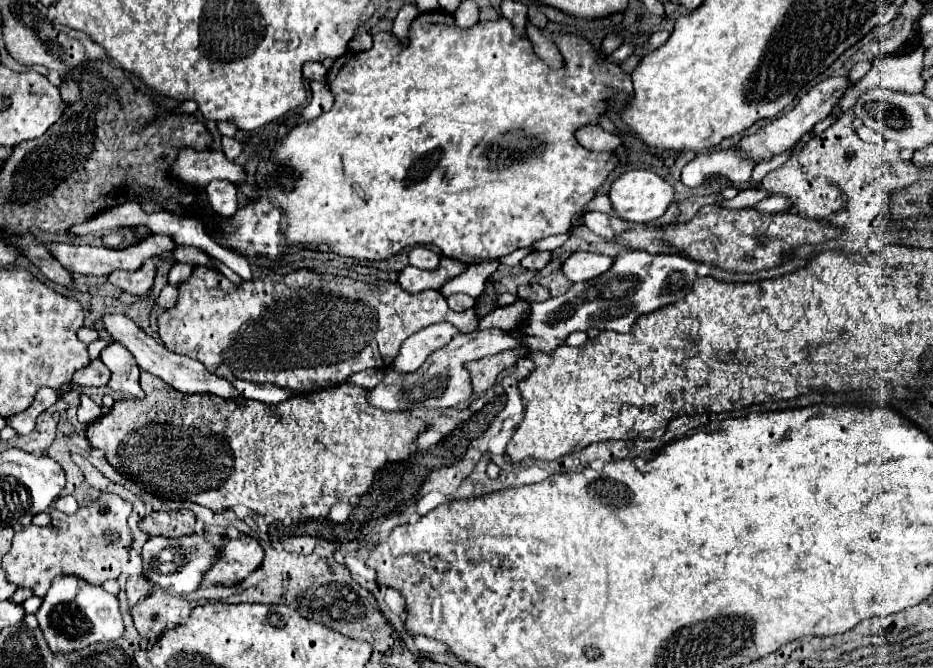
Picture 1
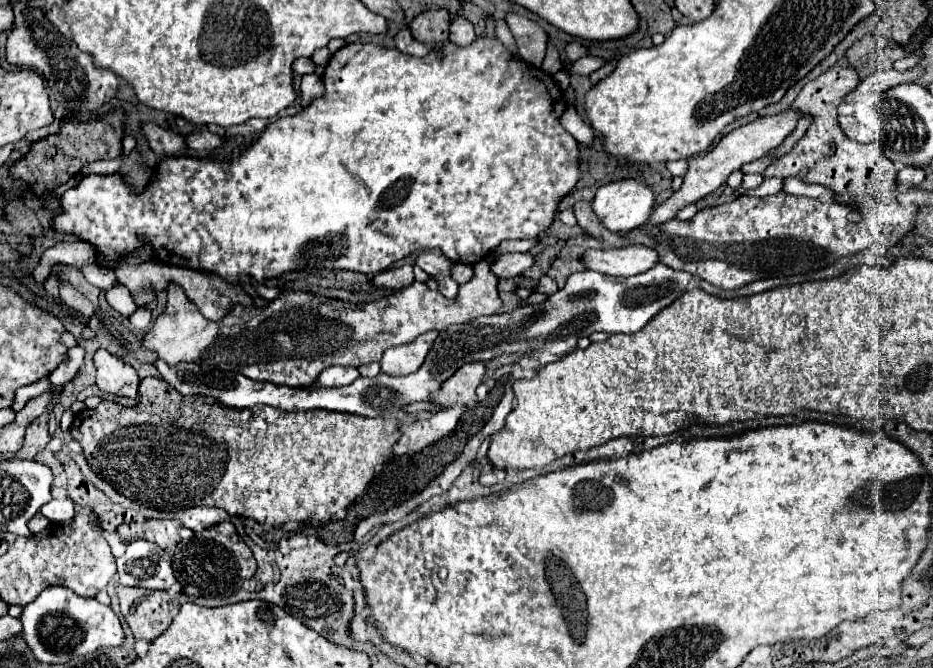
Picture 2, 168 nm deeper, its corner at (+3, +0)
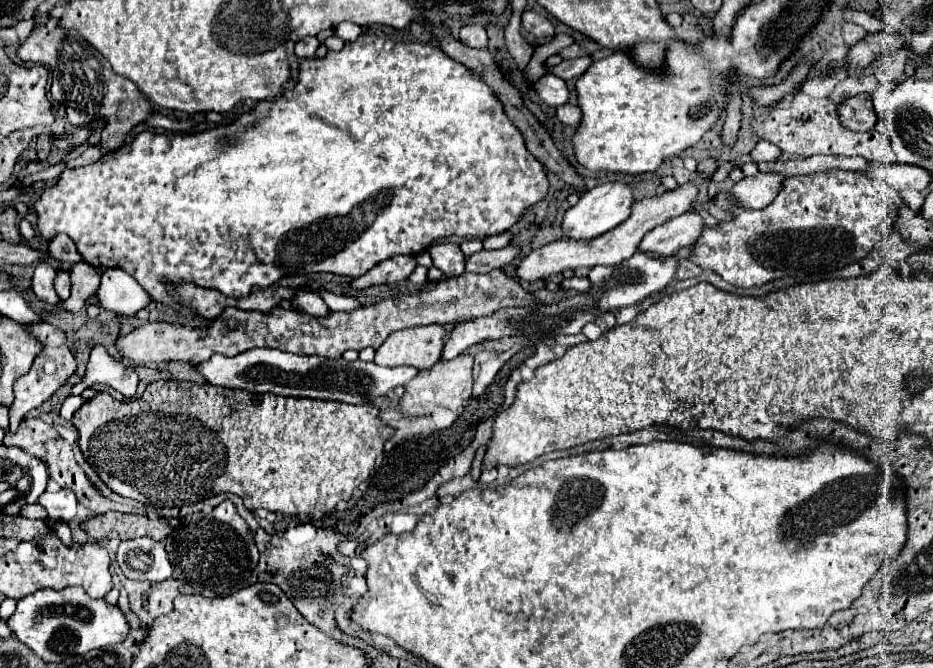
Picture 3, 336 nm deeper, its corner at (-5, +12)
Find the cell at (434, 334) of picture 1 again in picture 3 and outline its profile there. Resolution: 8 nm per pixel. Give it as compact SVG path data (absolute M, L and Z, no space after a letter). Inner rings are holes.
M423 325L391 333L377 349L375 363L385 367L411 365L417 369L429 369L441 359L445 335L447 331L441 325Z

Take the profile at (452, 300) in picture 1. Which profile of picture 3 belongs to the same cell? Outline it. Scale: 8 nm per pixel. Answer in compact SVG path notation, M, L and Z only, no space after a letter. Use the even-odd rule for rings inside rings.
M435 243L429 249L433 265L441 269L447 277L457 277L465 271L465 255L455 243Z

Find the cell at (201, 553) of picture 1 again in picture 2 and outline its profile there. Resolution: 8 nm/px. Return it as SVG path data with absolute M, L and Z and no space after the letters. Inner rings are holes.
M133 541L127 545L127 551L117 557L117 575L121 585L127 587L145 587L145 589L169 589L177 579L171 569L171 555L161 551L155 543L149 541Z

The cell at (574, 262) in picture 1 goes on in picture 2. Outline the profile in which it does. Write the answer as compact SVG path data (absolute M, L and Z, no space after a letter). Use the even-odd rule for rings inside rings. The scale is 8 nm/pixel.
M629 245L621 249L589 249L581 263L593 271L629 277L655 267L659 263L659 253L645 245Z

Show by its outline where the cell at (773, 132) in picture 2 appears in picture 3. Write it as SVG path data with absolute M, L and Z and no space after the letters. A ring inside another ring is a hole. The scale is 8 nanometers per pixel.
M689 181L685 185L679 185L673 191L665 191L659 197L639 199L631 207L631 217L625 223L621 223L621 227L615 227L613 231L607 231L605 235L599 235L597 239L589 239L589 243L561 239L561 241L553 241L541 249L533 249L527 257L523 257L523 261L517 269L517 275L519 275L519 279L535 281L535 279L547 279L565 269L577 269L577 267L591 269L595 265L619 265L621 261L629 259L637 251L637 245L647 231L651 231L653 227L659 227L667 219L673 219L673 215L687 213L691 209L691 205L697 201L697 193L699 193L699 183Z

